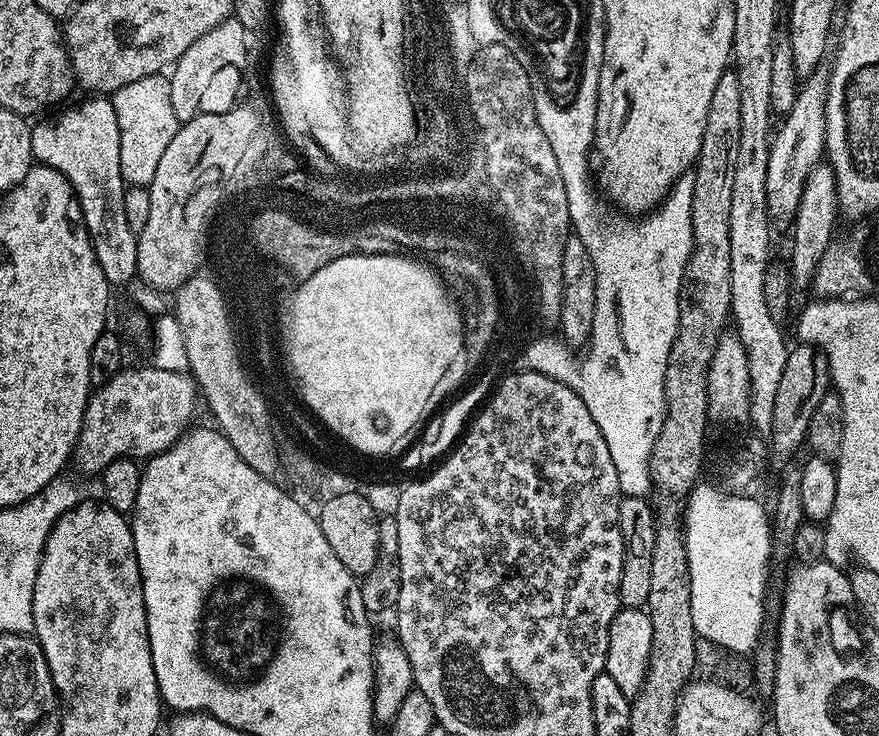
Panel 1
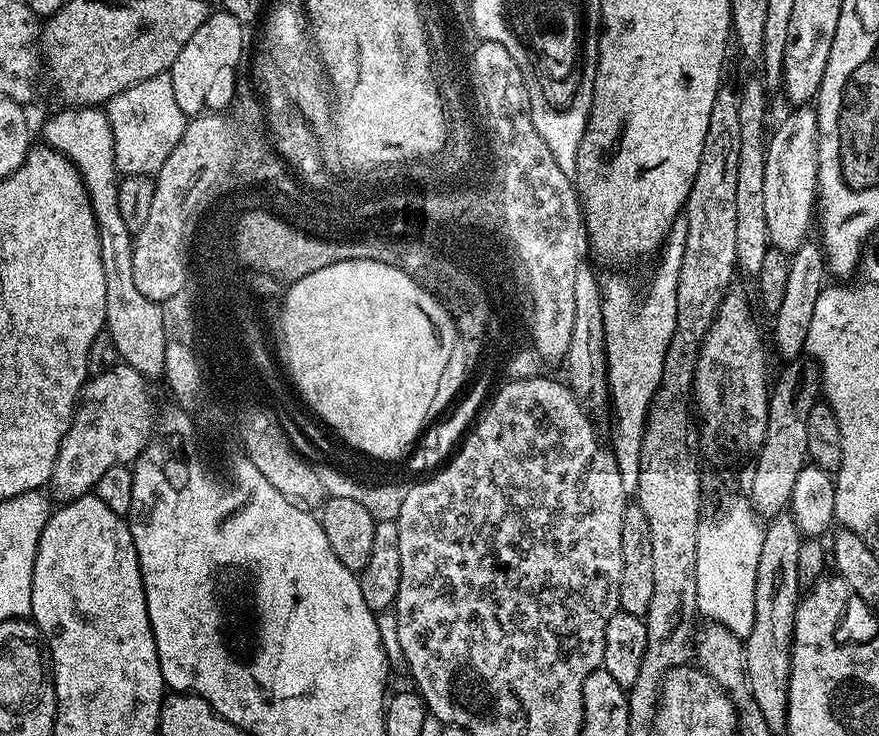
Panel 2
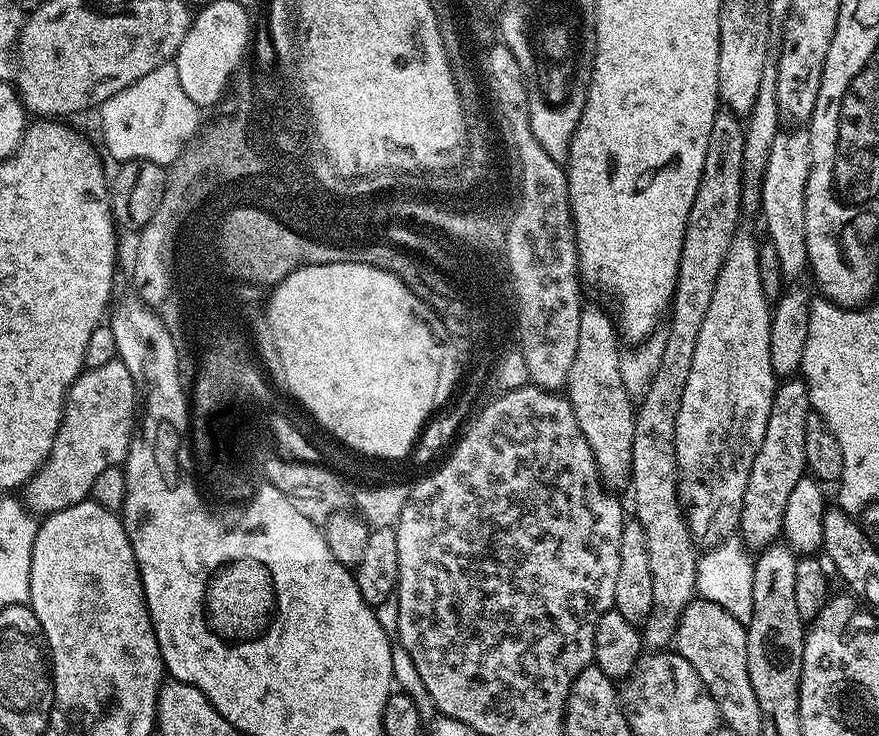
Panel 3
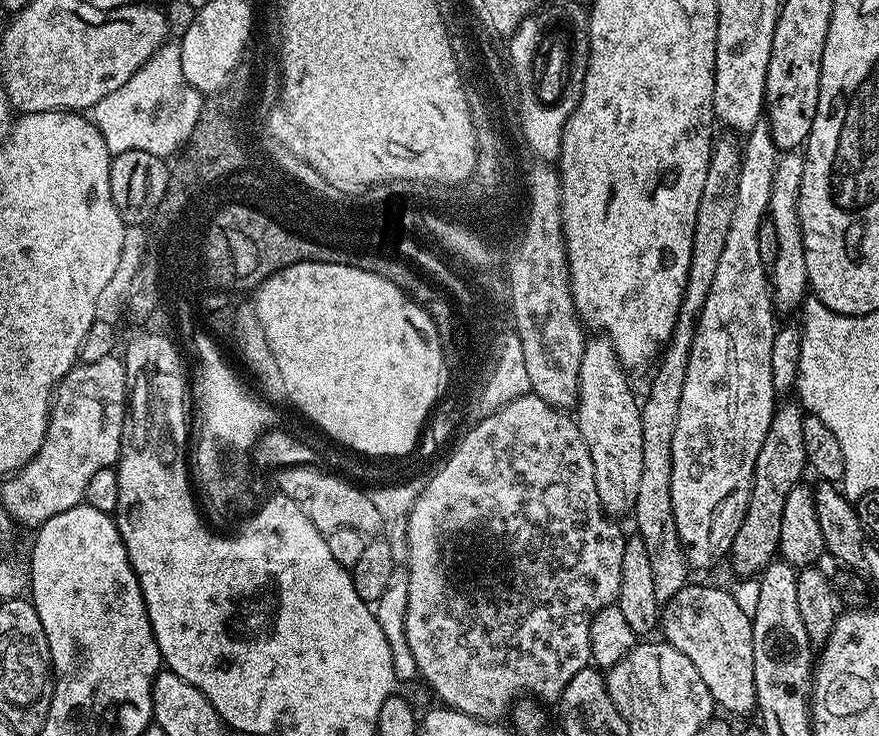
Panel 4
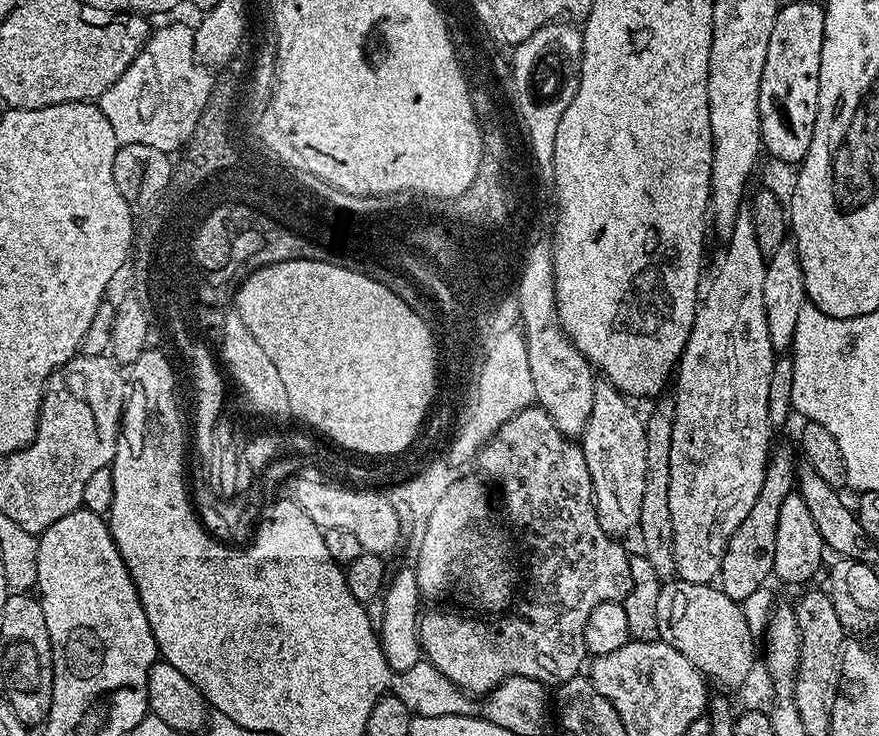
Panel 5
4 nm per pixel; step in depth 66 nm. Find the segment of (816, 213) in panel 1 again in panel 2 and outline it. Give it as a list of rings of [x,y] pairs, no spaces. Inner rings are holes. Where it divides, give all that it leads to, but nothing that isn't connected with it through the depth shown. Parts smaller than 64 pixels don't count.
[[[809,238],[798,251],[791,253],[789,262],[789,277],[787,279],[786,294],[783,295],[782,306],[774,314],[776,320],[772,324],[772,340],[770,336],[770,344],[776,347],[776,352],[781,356],[781,361],[798,360],[805,355],[804,347],[806,346],[806,330],[810,330],[810,318],[814,315],[814,305],[818,303],[818,294],[822,294],[822,290],[826,286],[824,279],[829,279],[827,263],[824,259],[823,247],[815,239]]]

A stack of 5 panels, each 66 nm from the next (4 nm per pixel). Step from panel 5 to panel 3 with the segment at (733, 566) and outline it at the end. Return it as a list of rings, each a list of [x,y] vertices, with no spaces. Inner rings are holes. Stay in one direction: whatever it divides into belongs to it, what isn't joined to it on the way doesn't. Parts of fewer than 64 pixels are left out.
[[[788,378],[777,387],[770,418],[766,418],[766,438],[758,458],[750,466],[744,505],[740,515],[739,539],[749,550],[763,550],[781,539],[786,518],[786,502],[794,486],[806,474],[806,422],[810,415],[808,386],[800,378]]]

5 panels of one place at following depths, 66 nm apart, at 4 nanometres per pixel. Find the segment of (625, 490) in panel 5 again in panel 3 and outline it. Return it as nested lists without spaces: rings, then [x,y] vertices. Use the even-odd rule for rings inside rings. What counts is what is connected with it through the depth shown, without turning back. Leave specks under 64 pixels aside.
[[[581,307],[578,350],[574,353],[574,366],[570,366],[566,398],[572,404],[574,418],[596,459],[597,473],[608,490],[617,490],[629,483],[636,425],[634,402],[622,382],[619,343],[613,321],[611,324],[596,308]]]

